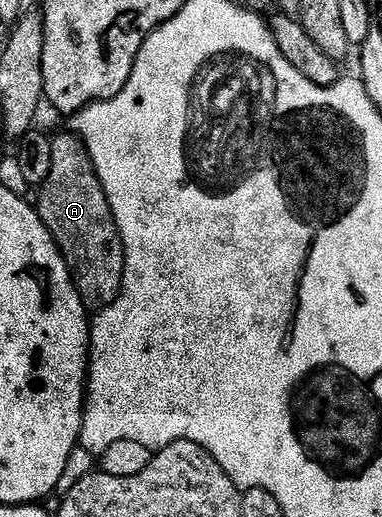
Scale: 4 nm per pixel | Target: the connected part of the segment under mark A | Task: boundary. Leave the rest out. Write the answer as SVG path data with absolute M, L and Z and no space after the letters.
M72 131L51 140L51 175L40 186L37 213L65 256L75 287L86 309L106 309L121 293L125 274L125 248L115 215L85 142Z

